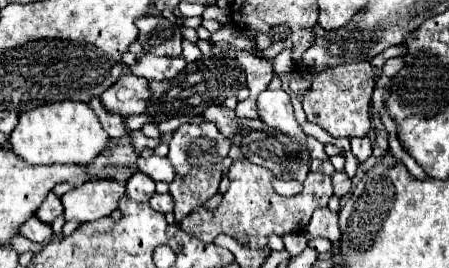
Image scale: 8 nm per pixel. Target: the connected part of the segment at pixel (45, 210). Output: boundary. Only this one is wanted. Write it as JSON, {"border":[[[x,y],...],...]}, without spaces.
{"border":[[[49,192],[47,198],[43,200],[41,208],[35,212],[35,216],[45,224],[51,224],[61,214],[63,214],[63,206],[61,206],[61,200],[55,196],[55,192]]]}

